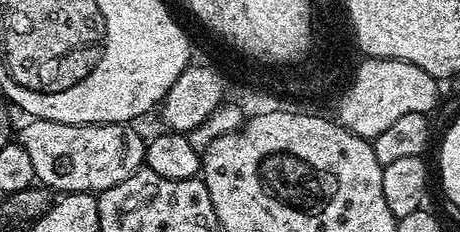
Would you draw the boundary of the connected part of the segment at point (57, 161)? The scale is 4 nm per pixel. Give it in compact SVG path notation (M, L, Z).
M48 120L26 121L23 129L18 129L17 143L25 146L29 158L33 162L35 179L44 189L56 188L56 193L90 192L98 194L125 182L133 173L145 164L145 140L134 132L134 127L125 124L62 124Z

